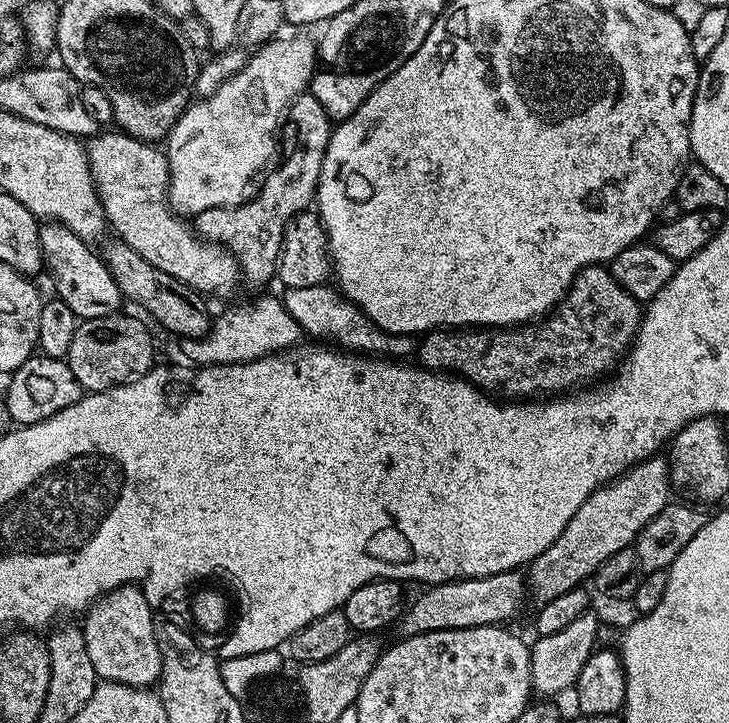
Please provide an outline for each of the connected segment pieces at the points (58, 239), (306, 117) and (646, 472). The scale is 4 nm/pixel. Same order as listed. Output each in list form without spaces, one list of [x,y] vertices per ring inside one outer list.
[[[45,223],[40,229],[40,245],[47,271],[52,271],[52,280],[56,283],[55,295],[80,320],[114,316],[121,311],[122,297],[110,270],[99,255],[91,252],[89,245],[82,238],[61,224]]]
[[[311,91],[301,92],[288,107],[286,123],[282,128],[284,157],[276,169],[273,167],[263,177],[264,185],[261,188],[259,185],[255,195],[244,204],[236,204],[233,208],[202,210],[202,214],[194,217],[196,235],[223,244],[240,263],[240,271],[245,281],[264,284],[276,276],[284,231],[293,217],[313,203],[318,174],[322,172],[322,158],[332,137],[333,127],[334,122],[326,114],[326,110],[322,110],[322,102],[318,102],[318,98],[314,98]]]
[[[660,454],[641,460],[615,480],[593,490],[590,498],[578,506],[578,514],[566,522],[566,530],[562,530],[542,554],[533,556],[527,565],[526,584],[531,599],[533,596],[537,605],[545,604],[550,598],[558,598],[558,594],[566,594],[566,590],[581,587],[587,576],[588,579],[595,577],[598,566],[602,566],[610,554],[618,554],[618,550],[635,545],[642,526],[670,503],[668,492],[672,491],[668,462]]]

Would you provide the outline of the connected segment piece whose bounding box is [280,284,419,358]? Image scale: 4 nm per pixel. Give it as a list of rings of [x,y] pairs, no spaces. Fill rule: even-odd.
[[[329,285],[302,286],[287,288],[281,293],[281,300],[290,316],[298,322],[301,331],[314,335],[314,338],[328,336],[345,349],[368,356],[384,358],[406,358],[415,355],[419,349],[419,341],[413,336],[392,336],[382,331],[356,304],[337,293]]]

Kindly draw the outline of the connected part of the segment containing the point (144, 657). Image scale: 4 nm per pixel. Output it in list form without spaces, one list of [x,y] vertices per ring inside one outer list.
[[[135,586],[115,588],[87,609],[85,620],[82,620],[86,650],[101,681],[109,680],[131,688],[148,688],[159,681],[162,654],[156,637],[158,620],[152,617],[152,612],[153,605]]]

